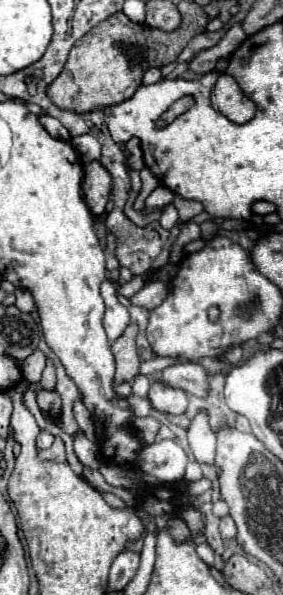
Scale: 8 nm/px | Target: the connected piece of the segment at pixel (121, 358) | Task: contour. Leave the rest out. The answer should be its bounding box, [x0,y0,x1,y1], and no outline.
[112,325,140,385]

